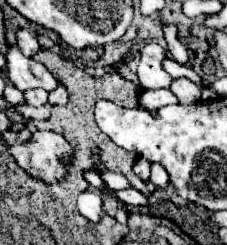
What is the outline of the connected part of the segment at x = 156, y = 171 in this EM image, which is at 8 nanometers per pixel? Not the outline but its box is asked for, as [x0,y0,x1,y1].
[149,163,169,189]

